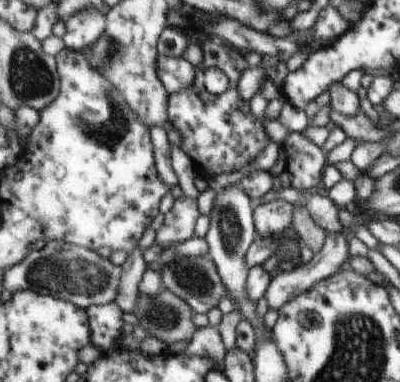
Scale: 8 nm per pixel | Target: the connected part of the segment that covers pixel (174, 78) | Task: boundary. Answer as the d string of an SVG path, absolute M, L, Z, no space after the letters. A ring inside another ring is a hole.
M159 56L159 77L167 88L168 94L173 94L181 88L189 88L195 69L190 62L181 56L171 58L171 56Z

